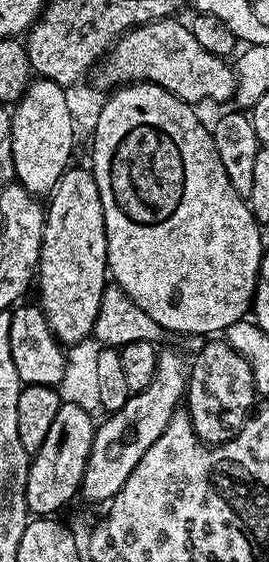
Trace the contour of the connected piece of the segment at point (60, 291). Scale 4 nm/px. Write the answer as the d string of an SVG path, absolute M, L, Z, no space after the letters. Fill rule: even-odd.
M69 167L52 189L46 204L38 269L38 306L61 344L80 344L93 335L109 276L108 243L98 182L87 167Z

